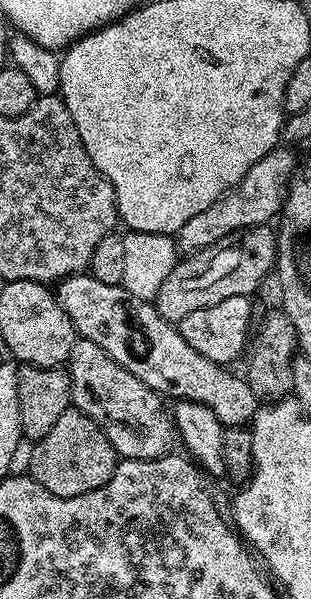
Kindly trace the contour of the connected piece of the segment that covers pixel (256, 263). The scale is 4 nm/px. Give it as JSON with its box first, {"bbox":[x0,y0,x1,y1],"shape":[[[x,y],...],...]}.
{"bbox":[152,226,278,322],"shape":[[[259,226],[249,229],[247,236],[250,237],[246,241],[238,240],[242,238],[237,235],[228,236],[225,240],[219,240],[216,244],[210,244],[207,248],[200,249],[199,252],[189,253],[185,258],[182,258],[186,260],[179,259],[158,288],[152,301],[154,309],[165,320],[177,322],[186,318],[188,314],[192,314],[192,310],[200,310],[204,306],[214,306],[216,302],[224,302],[224,298],[247,297],[247,293],[254,291],[258,283],[269,272],[271,275],[278,254],[278,241],[273,227]]]}

